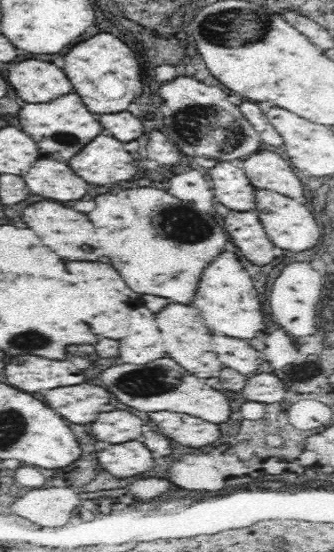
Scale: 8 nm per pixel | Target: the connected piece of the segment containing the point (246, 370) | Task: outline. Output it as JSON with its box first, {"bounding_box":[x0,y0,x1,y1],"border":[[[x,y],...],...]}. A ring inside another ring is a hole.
{"bounding_box":[211,337,259,375],"border":[[[213,337],[211,349],[217,353],[219,361],[223,363],[223,369],[231,367],[231,369],[239,371],[241,375],[249,375],[259,369],[259,357],[257,357],[259,351],[243,339]]]}

